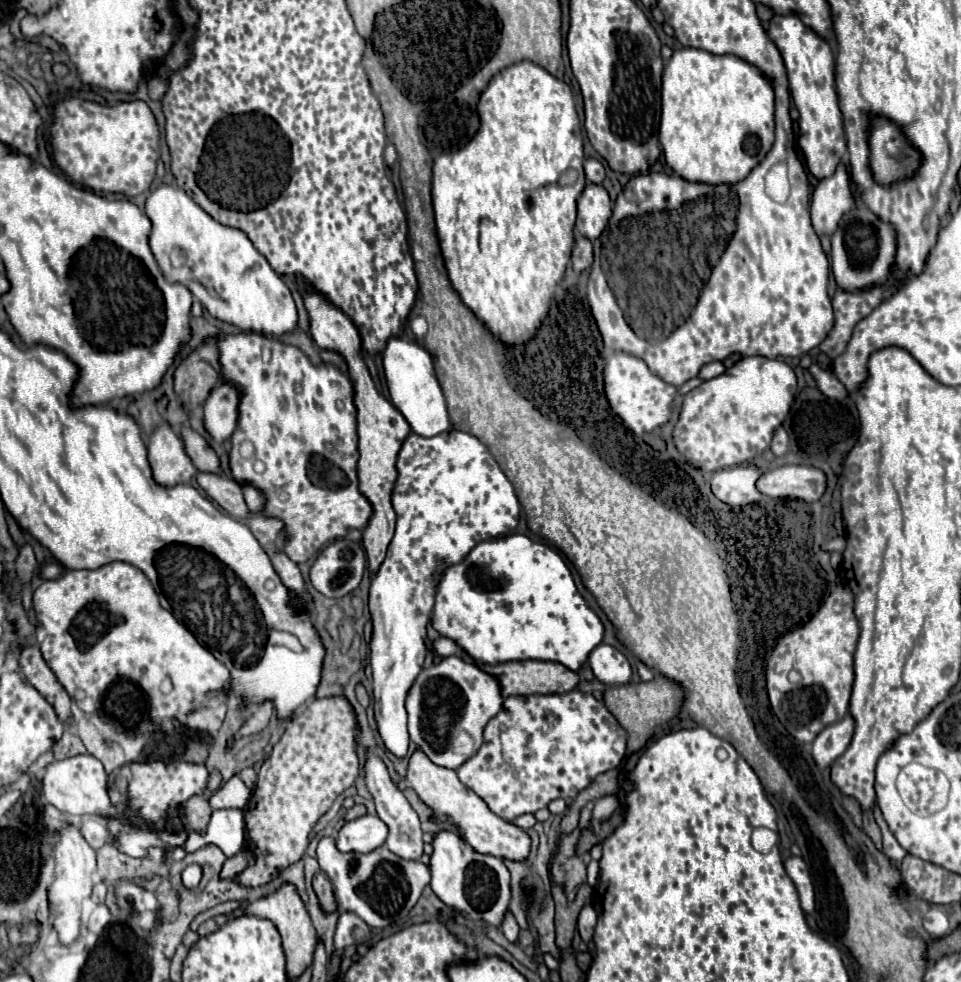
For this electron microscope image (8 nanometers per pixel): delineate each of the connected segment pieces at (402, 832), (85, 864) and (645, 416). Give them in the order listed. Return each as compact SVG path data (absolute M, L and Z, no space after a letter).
M372 748L366 750L366 762L364 762L364 780L366 780L366 786L374 798L374 804L376 804L376 814L378 818L390 828L388 832L388 838L386 838L386 848L404 858L404 860L420 860L422 854L424 854L424 840L422 840L422 828L420 828L420 820L416 816L416 812L412 810L412 806L408 804L408 800L404 798L404 794L392 784L390 776L388 776L388 770L384 766L384 762L376 756L376 752Z
M68 826L66 830L60 830L60 842L56 844L56 858L58 858L58 866L56 866L56 880L48 890L48 900L52 904L52 908L56 912L60 912L56 916L56 930L60 936L62 944L70 944L78 938L78 930L80 930L80 908L82 902L90 896L92 892L92 872L96 870L96 852L88 846L88 842L80 836L80 830L74 826Z
M612 352L606 356L604 364L604 392L608 396L610 408L626 422L626 426L636 434L644 434L664 426L670 420L672 402L678 394L678 388L652 374L644 360L638 356L632 356L628 352Z

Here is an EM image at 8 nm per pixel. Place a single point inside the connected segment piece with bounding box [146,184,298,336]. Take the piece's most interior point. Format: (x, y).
(218, 264)

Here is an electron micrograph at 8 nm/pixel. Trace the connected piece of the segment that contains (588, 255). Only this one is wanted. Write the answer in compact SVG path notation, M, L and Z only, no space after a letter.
M576 232L574 252L572 252L572 268L576 274L582 274L586 268L592 266L594 254L592 254L592 242Z

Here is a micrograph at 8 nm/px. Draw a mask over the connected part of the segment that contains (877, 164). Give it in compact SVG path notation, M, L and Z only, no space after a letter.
M876 118L870 128L870 166L878 182L890 184L920 167L920 153L896 124Z

